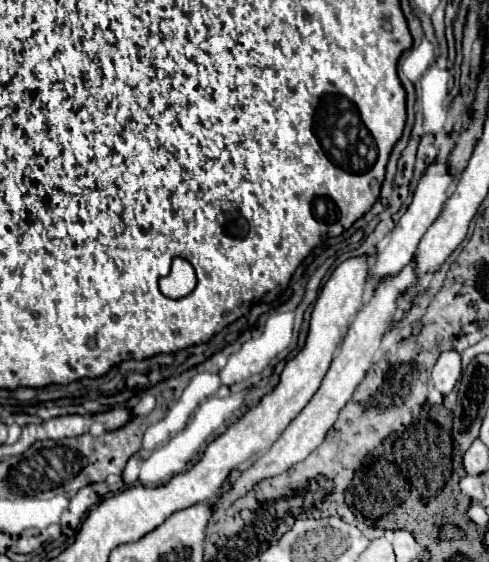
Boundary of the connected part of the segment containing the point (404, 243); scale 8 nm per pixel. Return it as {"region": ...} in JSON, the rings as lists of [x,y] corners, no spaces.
{"region":[[[439,161],[437,165],[429,165],[425,175],[421,177],[419,185],[417,185],[417,191],[413,195],[413,203],[409,205],[407,213],[397,221],[395,229],[389,233],[387,241],[383,239],[379,245],[377,245],[377,251],[375,251],[375,257],[373,257],[373,263],[369,265],[369,281],[367,281],[367,293],[375,291],[379,287],[381,281],[385,281],[387,277],[395,277],[411,259],[413,259],[413,253],[421,241],[421,237],[425,235],[425,229],[429,229],[429,225],[437,219],[437,215],[441,213],[447,197],[449,197],[449,191],[451,191],[451,185],[453,185],[453,177],[447,173],[447,163],[445,161]]]}

